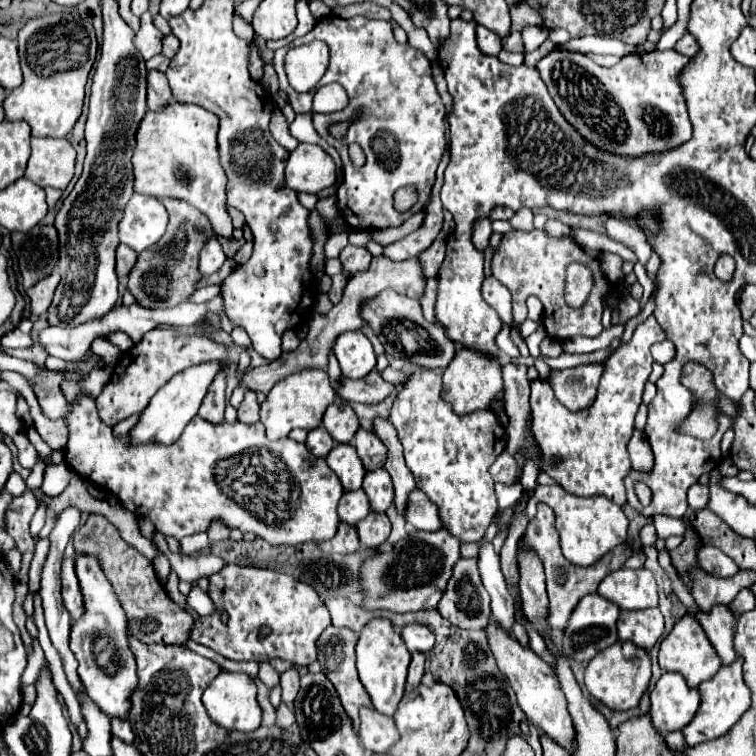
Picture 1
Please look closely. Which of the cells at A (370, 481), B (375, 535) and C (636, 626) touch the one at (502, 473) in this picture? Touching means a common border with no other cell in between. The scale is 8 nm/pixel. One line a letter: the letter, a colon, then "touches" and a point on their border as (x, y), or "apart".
A: apart
B: apart
C: apart

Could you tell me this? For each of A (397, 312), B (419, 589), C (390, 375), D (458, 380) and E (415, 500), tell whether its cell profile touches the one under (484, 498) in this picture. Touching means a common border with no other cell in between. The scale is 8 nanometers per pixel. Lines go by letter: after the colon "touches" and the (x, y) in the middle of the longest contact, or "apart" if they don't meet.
A: touches (427, 369)
B: touches (452, 534)
C: touches (407, 380)
D: touches (452, 405)
E: touches (433, 503)

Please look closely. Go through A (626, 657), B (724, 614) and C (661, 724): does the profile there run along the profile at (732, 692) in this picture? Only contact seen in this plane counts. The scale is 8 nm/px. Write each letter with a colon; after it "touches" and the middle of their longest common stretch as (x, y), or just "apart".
A: apart
B: touches (731, 662)
C: touches (697, 710)

